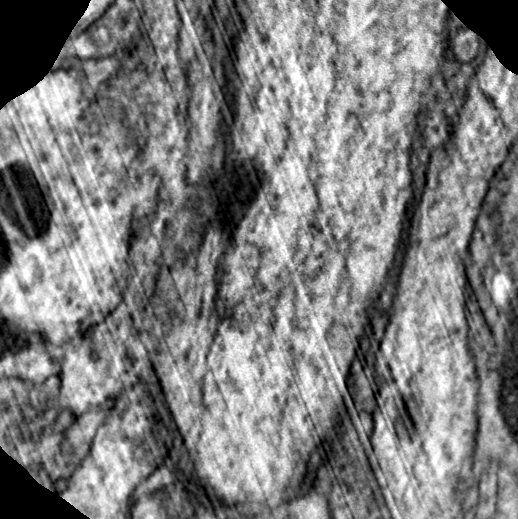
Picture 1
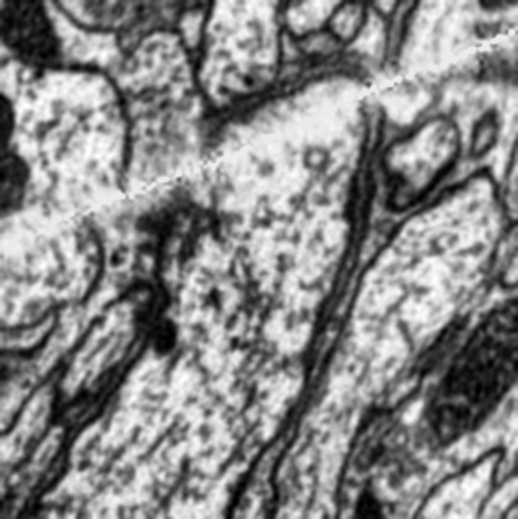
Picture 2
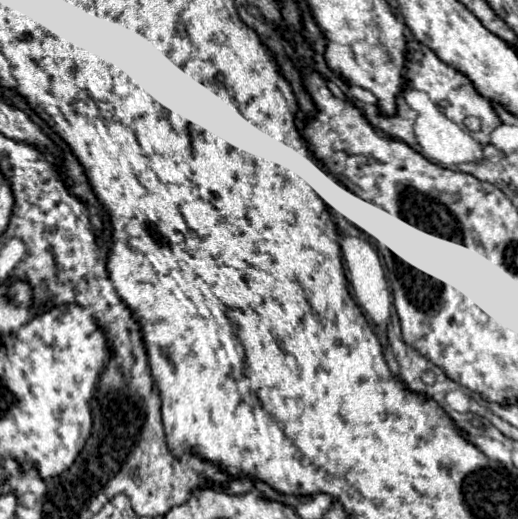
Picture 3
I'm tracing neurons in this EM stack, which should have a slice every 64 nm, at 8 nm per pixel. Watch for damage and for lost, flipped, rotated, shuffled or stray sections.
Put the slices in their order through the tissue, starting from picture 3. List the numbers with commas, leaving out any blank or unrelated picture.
3, 1, 2

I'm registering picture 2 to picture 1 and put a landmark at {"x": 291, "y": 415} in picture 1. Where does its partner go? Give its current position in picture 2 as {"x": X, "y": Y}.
{"x": 327, "y": 185}

